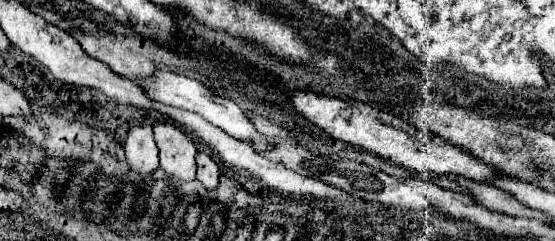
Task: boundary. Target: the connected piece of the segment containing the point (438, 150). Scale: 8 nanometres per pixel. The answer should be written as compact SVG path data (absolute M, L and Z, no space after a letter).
M295 91L289 95L289 103L293 103L293 107L297 107L299 115L303 115L309 123L317 125L319 129L323 129L333 139L341 139L345 143L373 151L373 153L381 155L383 159L391 159L407 169L433 171L439 175L457 173L457 175L463 175L473 181L487 181L497 173L495 167L473 159L469 153L461 151L457 147L451 147L451 143L441 143L441 141L423 137L415 127L411 127L403 119L395 117L393 113L377 109L377 107L361 103L361 101L355 101L351 97L333 97L333 95L323 95L323 93L315 93L315 91Z

